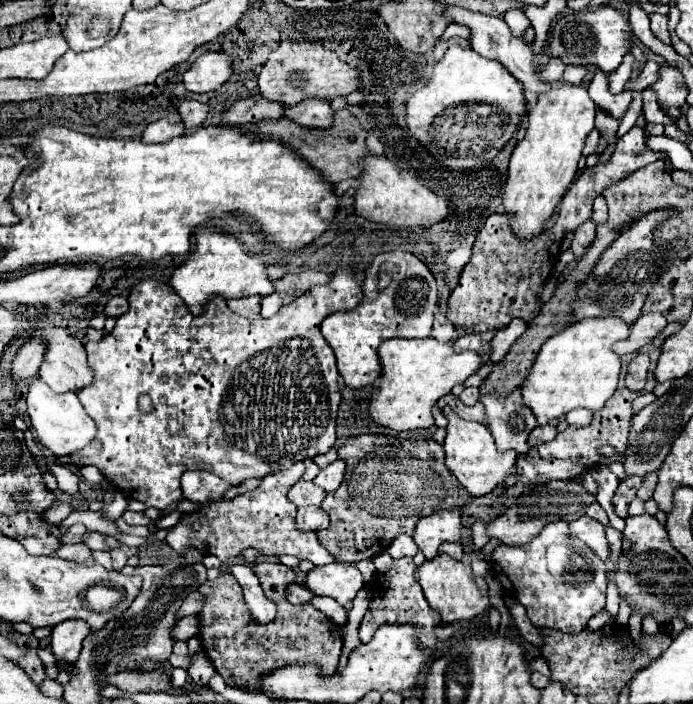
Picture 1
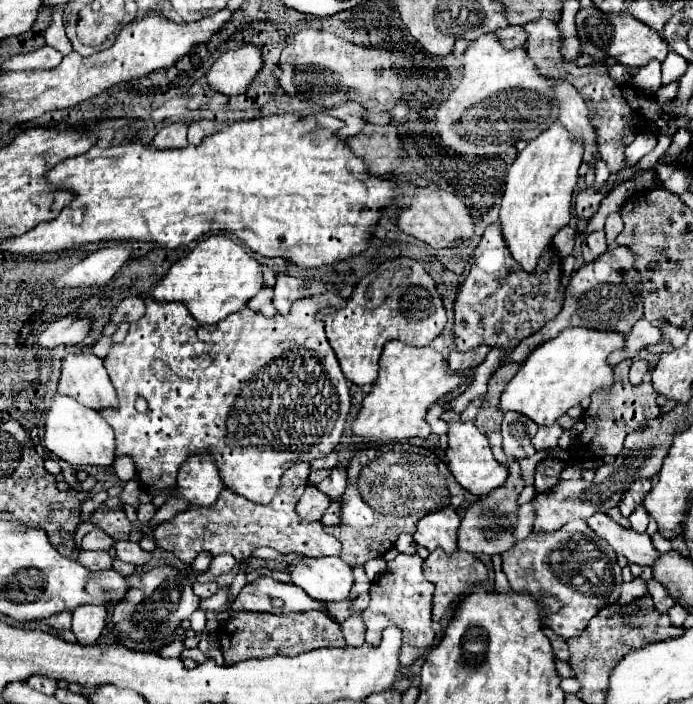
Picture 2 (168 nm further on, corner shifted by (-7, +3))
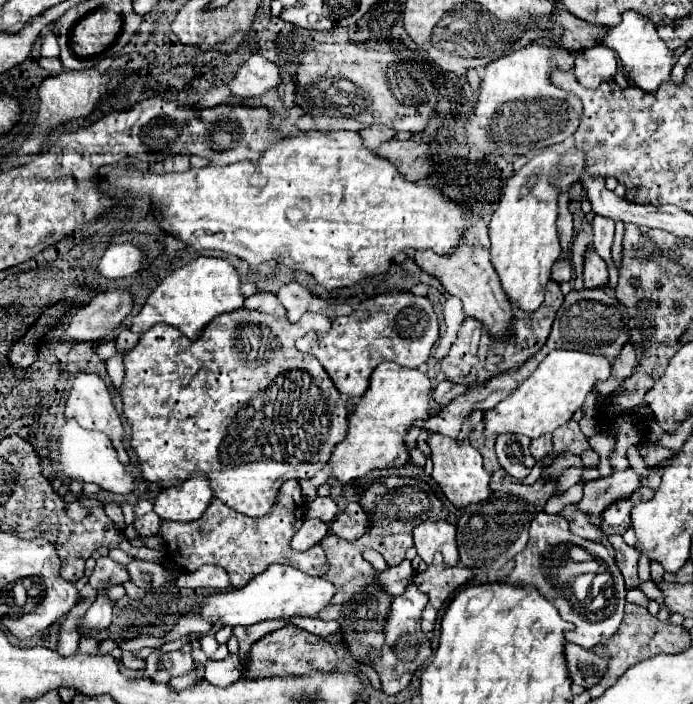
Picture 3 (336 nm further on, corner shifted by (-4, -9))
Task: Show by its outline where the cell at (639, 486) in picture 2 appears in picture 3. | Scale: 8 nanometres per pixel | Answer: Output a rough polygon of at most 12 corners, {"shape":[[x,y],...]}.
{"shape":[[639,488],[603,512],[603,532],[623,534],[631,526],[631,508],[651,498]]}

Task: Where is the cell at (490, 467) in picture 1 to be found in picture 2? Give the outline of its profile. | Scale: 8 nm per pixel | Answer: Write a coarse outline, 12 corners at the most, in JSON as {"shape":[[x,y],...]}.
{"shape":[[452,410],[446,464],[456,482],[482,496],[502,486],[498,464],[474,422]]}

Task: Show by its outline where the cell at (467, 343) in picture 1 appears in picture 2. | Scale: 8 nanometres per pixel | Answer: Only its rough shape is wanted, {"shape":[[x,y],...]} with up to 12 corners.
{"shape":[[488,346],[468,354],[452,352],[448,368],[464,372],[480,366],[490,352]]}

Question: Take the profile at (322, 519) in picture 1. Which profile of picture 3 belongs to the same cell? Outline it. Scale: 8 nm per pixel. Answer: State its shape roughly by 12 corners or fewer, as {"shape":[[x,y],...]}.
{"shape":[[357,502],[333,522],[331,532],[343,540],[357,540],[369,520]]}

